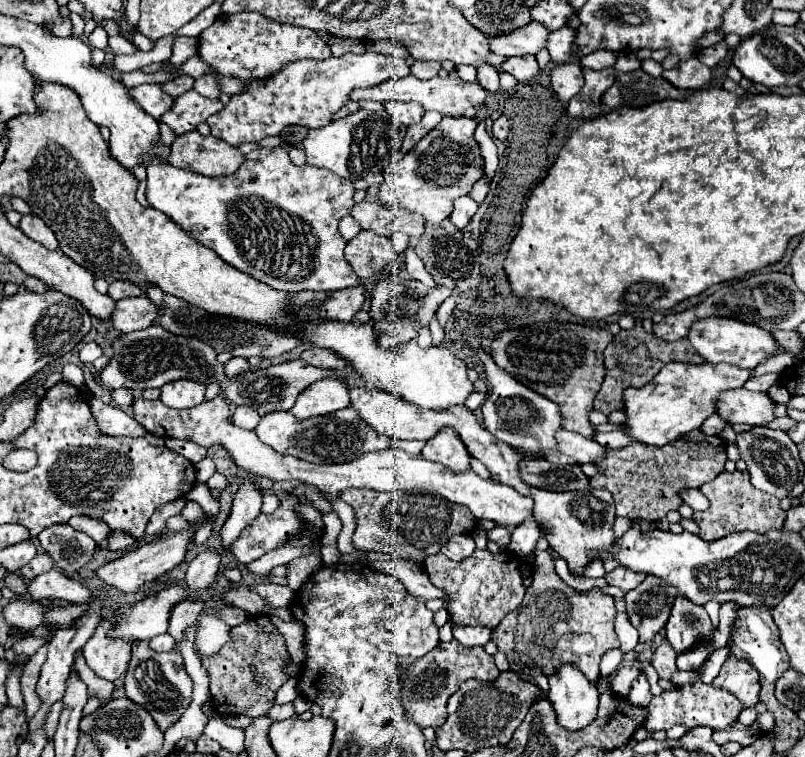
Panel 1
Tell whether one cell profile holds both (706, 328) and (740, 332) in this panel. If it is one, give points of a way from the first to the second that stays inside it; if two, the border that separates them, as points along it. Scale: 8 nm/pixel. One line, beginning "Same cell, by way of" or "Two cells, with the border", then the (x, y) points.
Same cell, by way of (723, 328)

